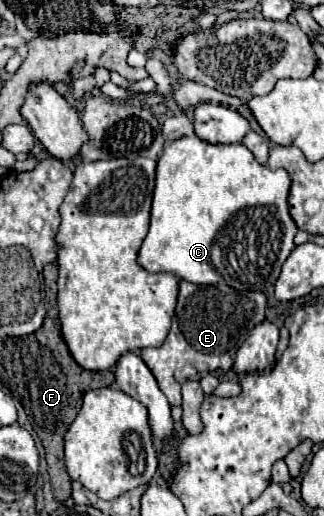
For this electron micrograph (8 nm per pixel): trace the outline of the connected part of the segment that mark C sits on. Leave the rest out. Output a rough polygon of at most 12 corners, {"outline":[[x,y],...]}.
{"outline":[[195,134],[157,162],[149,272],[265,292],[287,170]]}

